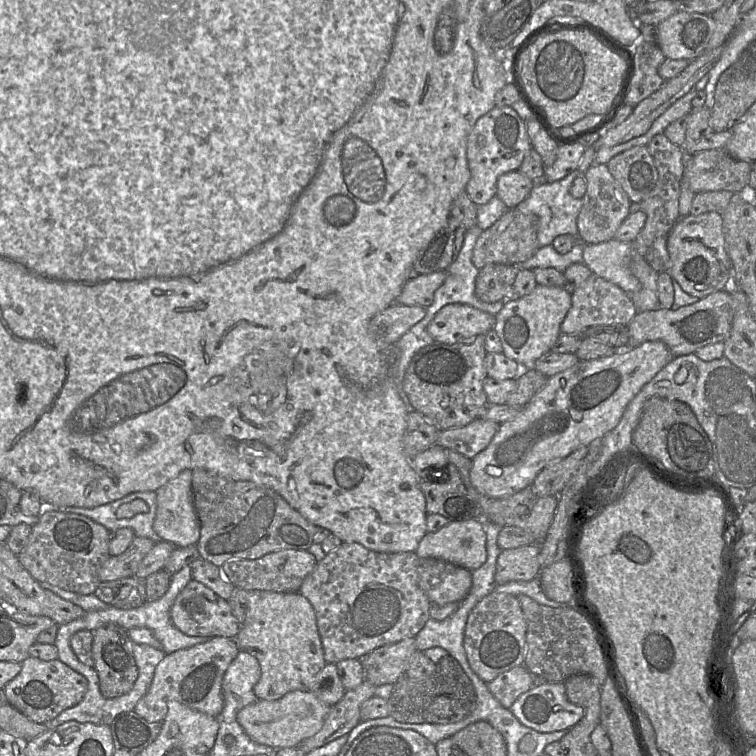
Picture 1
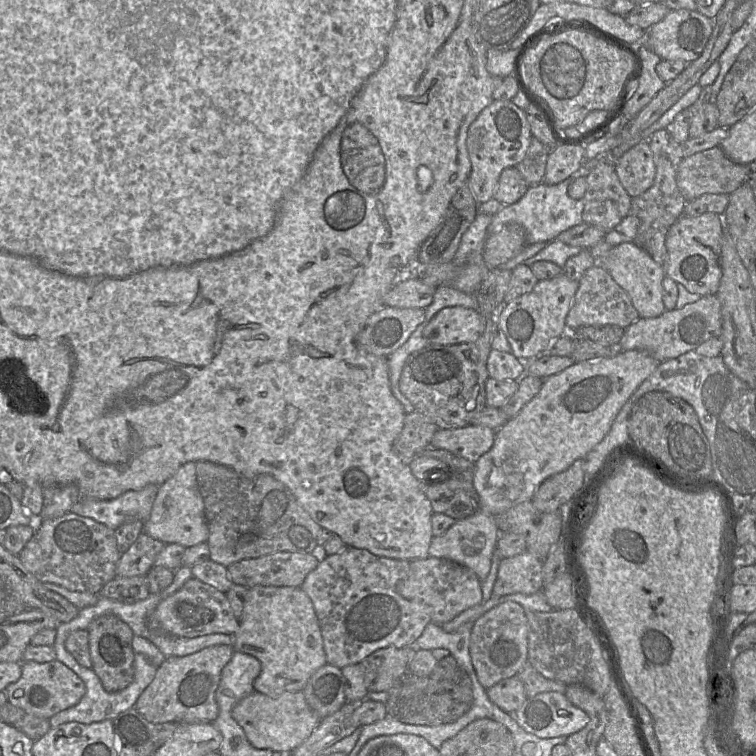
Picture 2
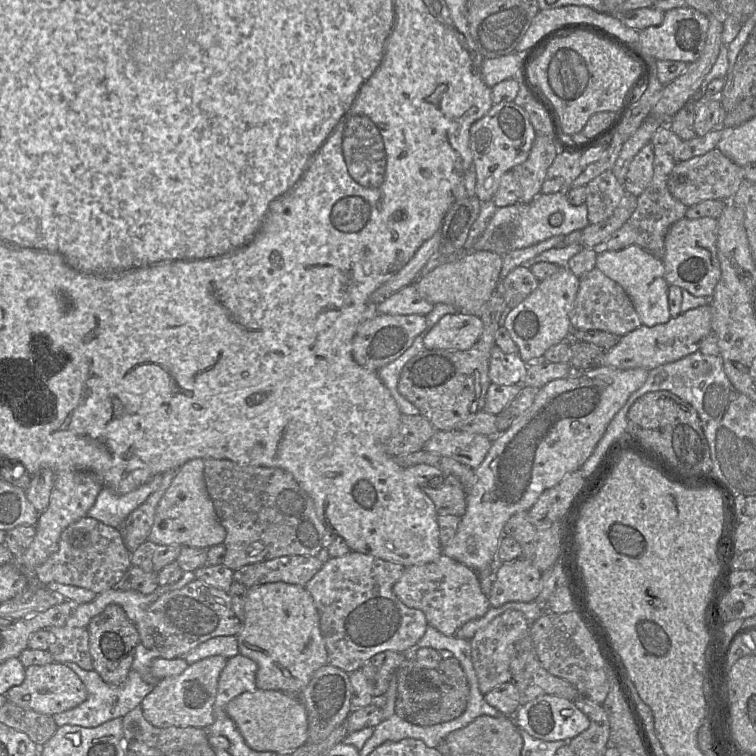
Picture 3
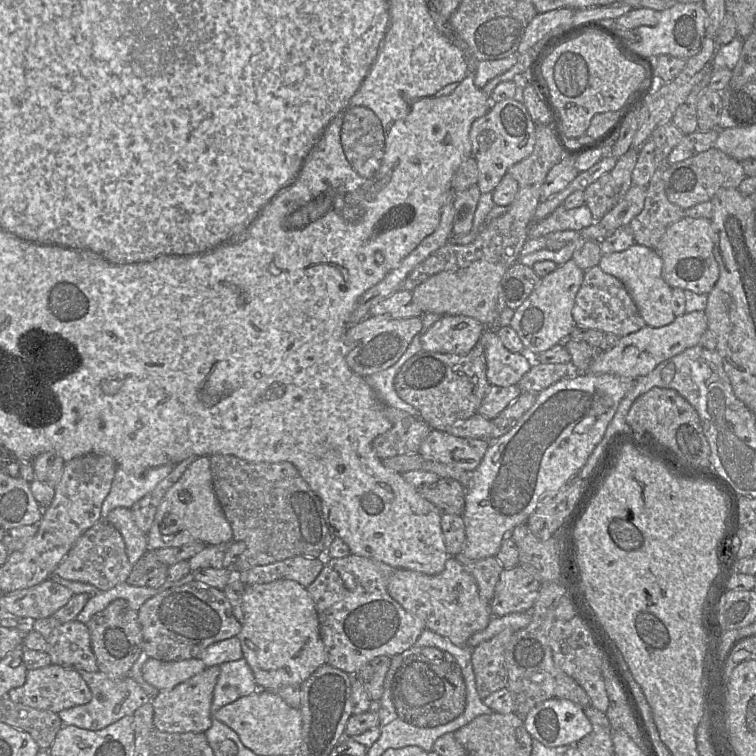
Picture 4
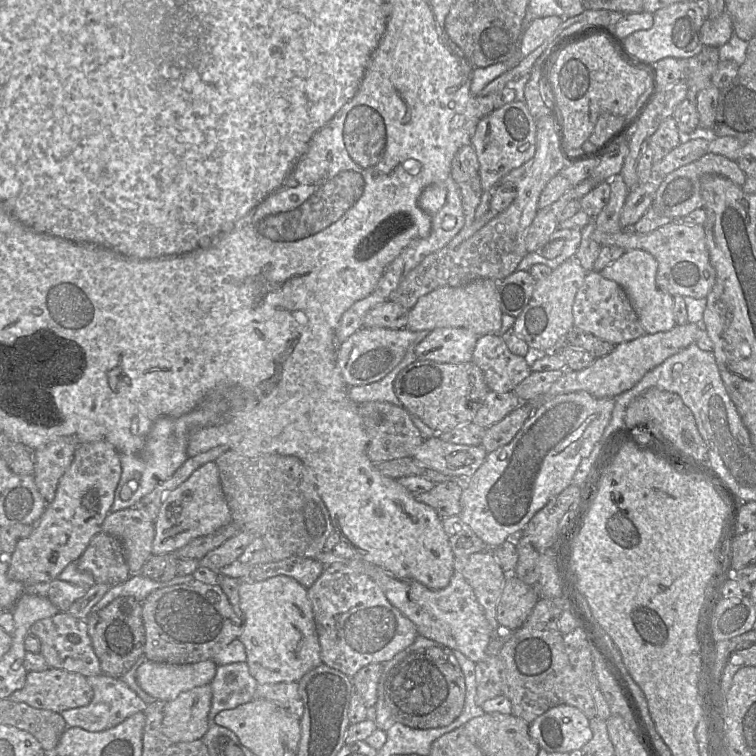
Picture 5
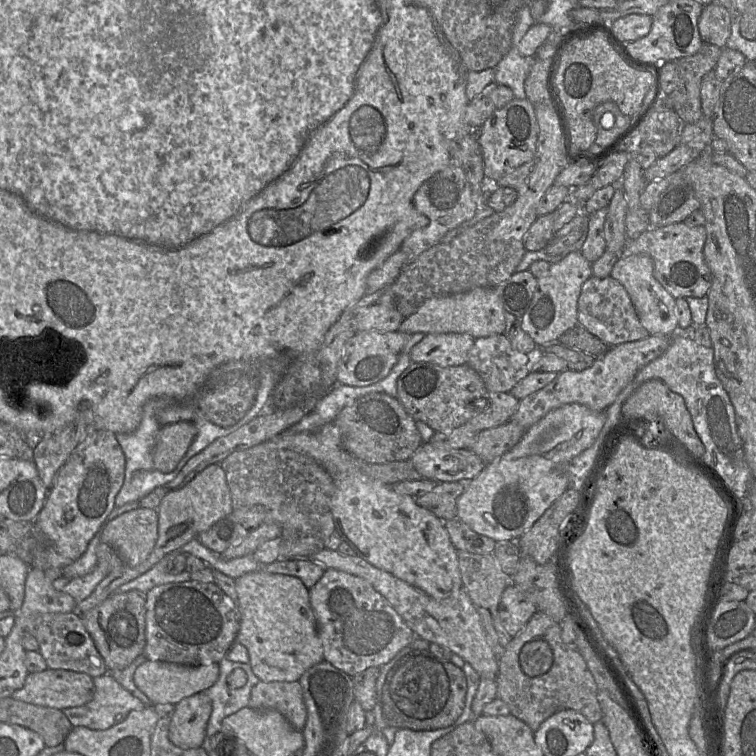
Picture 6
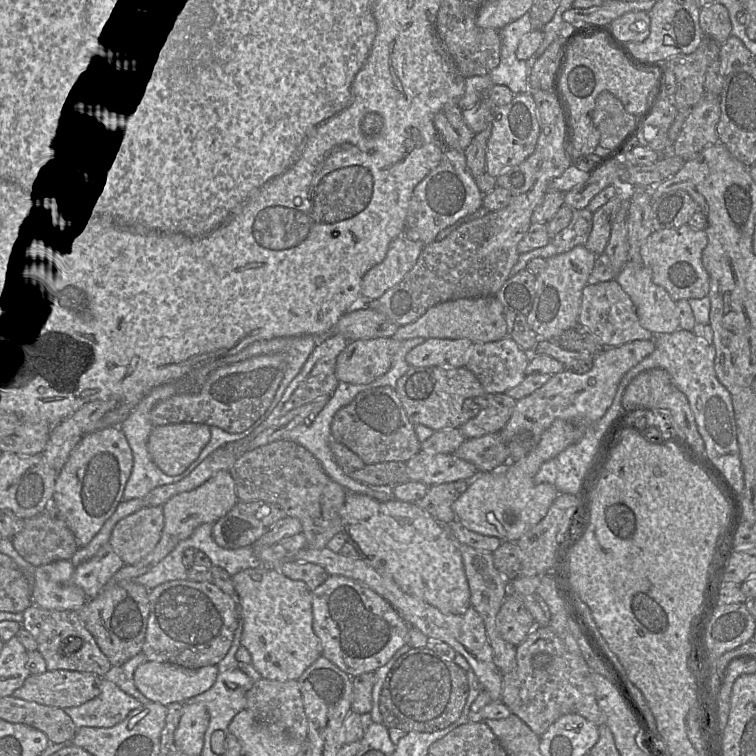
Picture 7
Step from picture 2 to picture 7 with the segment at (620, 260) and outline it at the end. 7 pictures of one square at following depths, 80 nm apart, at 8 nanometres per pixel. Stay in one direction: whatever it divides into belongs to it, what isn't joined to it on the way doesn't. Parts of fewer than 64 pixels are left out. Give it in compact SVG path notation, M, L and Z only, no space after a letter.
M628 261L615 280L632 300L640 325L653 334L673 333L679 329L676 302L652 281L644 264Z

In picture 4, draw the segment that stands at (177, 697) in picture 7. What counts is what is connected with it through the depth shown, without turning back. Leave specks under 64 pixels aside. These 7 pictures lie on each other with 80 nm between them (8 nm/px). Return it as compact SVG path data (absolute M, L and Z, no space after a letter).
M149 658L142 667L142 677L157 690L164 691L172 689L206 668L200 659L161 661Z

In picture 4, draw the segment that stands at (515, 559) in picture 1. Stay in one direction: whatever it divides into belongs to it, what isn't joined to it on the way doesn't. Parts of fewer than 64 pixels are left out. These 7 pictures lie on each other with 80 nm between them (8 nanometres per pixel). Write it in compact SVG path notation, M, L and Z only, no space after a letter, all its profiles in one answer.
M522 565L504 568L490 602L492 615L500 617L515 612L531 611L540 586L541 582Z

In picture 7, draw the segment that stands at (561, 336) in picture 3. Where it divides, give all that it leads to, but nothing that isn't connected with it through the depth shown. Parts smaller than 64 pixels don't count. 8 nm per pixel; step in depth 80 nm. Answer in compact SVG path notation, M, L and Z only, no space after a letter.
M584 245L547 259L546 268L536 276L536 294L527 323L539 340L552 340L578 323L582 292L588 284L597 255Z

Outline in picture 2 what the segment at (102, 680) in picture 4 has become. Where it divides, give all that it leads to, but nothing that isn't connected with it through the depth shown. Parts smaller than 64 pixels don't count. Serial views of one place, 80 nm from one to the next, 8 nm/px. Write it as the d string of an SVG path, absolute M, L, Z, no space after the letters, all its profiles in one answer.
M73 628L65 630L56 630L55 641L53 648L56 653L56 659L70 668L74 673L76 673L84 682L86 686L86 692L82 699L74 706L67 708L59 713L55 714L49 719L51 728L57 727L60 724L67 722L80 722L82 724L92 724L94 722L101 722L103 720L113 720L120 713L134 708L139 696L146 689L146 687L153 680L157 668L153 666L147 658L142 655L135 653L134 662L135 662L135 673L134 679L125 689L118 692L107 692L96 675L92 668L86 668L80 665L76 659L67 651L65 648L65 641L69 634L71 634Z

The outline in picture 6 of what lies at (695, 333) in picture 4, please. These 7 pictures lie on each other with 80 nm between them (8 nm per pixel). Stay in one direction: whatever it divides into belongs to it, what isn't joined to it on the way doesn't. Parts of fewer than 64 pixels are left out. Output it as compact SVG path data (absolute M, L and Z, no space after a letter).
M649 335L641 340L611 346L604 355L595 357L594 363L589 368L582 371L571 369L561 371L548 385L521 399L511 419L526 430L550 411L566 404L578 403L593 411L605 412L636 373L668 349L671 336Z

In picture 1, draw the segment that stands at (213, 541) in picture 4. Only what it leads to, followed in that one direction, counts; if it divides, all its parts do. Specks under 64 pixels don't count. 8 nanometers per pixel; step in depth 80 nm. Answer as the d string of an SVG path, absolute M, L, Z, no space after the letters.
M185 469L175 478L167 481L156 491L157 508L153 523L155 533L162 541L169 542L175 547L196 545L200 538L200 520L197 516L192 492L192 470Z

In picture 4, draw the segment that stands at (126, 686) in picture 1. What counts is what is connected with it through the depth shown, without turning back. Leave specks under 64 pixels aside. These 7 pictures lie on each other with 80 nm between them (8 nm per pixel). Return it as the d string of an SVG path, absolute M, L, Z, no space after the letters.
M119 598L93 615L86 626L98 671L114 680L129 676L130 669L143 651L138 611L132 609L125 599Z

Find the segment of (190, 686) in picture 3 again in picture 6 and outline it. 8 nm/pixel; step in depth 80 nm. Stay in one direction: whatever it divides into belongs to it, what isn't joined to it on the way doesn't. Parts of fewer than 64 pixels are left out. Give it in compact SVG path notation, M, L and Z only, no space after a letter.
M201 692L182 699L169 725L170 741L182 749L202 747L211 711L210 698Z

